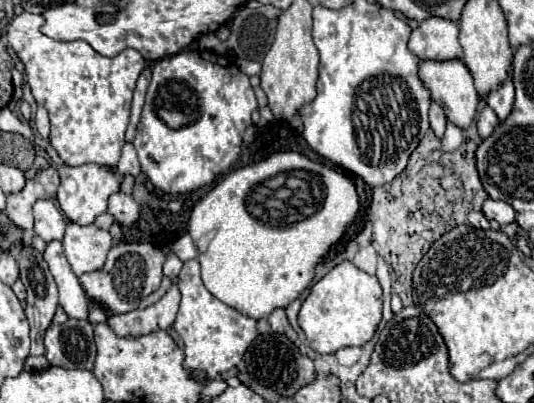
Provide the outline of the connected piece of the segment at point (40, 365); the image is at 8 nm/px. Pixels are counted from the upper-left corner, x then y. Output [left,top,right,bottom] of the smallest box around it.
[24,355,50,372]

